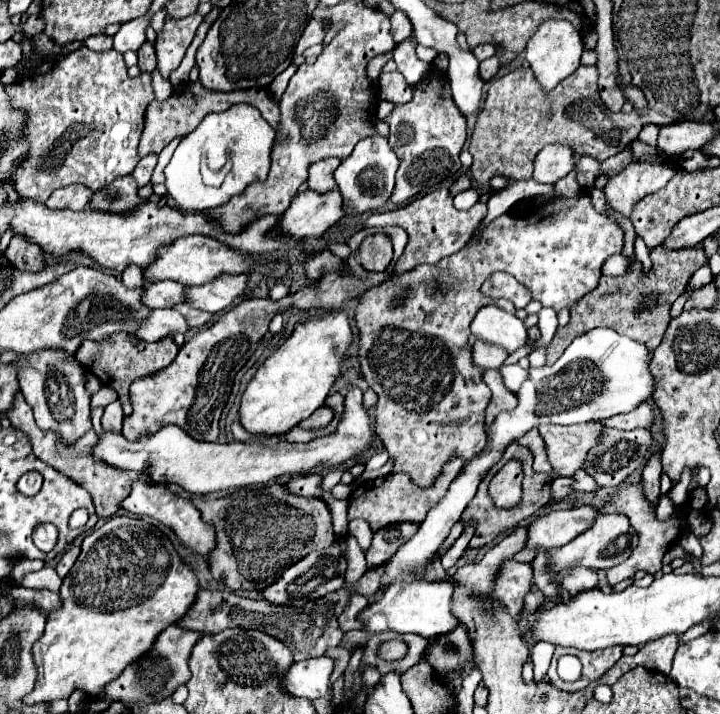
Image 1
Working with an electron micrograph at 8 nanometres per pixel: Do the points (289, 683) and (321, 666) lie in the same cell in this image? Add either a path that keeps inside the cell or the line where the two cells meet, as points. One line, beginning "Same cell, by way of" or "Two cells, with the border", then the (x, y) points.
Same cell, by way of (305, 677)

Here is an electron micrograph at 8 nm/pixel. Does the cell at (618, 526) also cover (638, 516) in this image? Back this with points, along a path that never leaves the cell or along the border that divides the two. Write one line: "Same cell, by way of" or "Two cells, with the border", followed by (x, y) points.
Two cells, with the border (601, 514), (625, 515), (628, 518), (630, 527), (636, 531), (639, 539), (636, 548), (626, 561), (606, 570)

